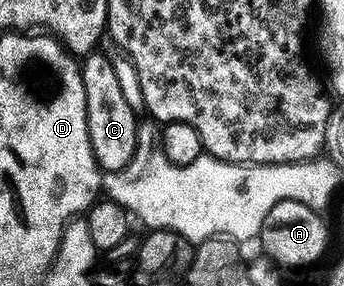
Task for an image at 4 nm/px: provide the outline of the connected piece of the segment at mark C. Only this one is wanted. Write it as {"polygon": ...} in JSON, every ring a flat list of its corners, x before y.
{"polygon":[[87,59,82,62,83,82,85,83,85,99,87,100,87,122,89,123,89,143,93,143,93,155,97,159,99,168,104,174,120,173,129,163,133,163,133,155,136,151,137,139,139,138,139,127,141,118,135,114,127,93,123,90,123,81,115,70,111,61,95,61]]}

